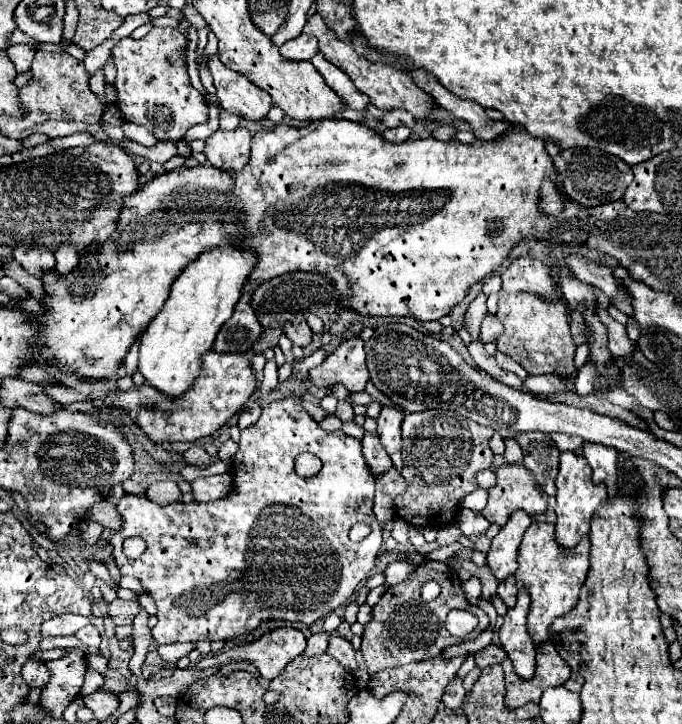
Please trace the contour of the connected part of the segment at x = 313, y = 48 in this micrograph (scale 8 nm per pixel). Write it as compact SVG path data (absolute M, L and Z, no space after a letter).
M299 34L297 38L285 42L279 48L279 54L287 60L293 60L293 62L311 60L313 54L317 54L317 38L313 38L309 34Z

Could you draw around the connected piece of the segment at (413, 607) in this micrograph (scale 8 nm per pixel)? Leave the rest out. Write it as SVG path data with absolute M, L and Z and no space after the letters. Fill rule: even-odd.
M419 566L405 582L387 588L385 594L381 596L381 600L377 602L377 606L373 608L373 618L365 626L363 644L361 644L361 652L367 662L369 674L375 674L379 670L393 668L393 666L403 666L409 662L431 660L437 654L441 654L447 646L459 644L463 640L473 640L487 628L487 624L489 624L487 614L467 602L463 590L461 590L461 580L449 566L447 566L447 580L441 580L441 594L433 602L423 602L419 590L429 578L431 578L429 574L423 574L423 566ZM453 608L467 610L479 618L477 628L465 638L451 636L445 628L445 618Z

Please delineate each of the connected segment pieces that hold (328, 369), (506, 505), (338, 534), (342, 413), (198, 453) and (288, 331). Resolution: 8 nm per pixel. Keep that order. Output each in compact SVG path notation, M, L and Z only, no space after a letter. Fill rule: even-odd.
M343 340L321 366L309 370L309 380L317 388L333 388L335 384L343 384L349 392L365 390L369 372L365 366L363 340Z
M505 464L497 470L497 484L489 490L489 502L481 514L491 524L505 526L517 510L529 516L545 514L547 494L539 492L535 476L523 464Z
M283 398L283 400L275 400L271 404L265 404L263 406L263 412L259 416L259 420L241 430L241 440L239 440L239 450L233 458L233 484L235 484L235 492L227 494L225 498L221 500L215 500L215 502L209 502L209 504L199 504L199 502L191 502L191 504L183 504L183 502L175 502L175 504L167 504L167 506L159 506L155 502L151 502L149 498L137 498L137 496L129 496L125 494L119 504L117 504L117 510L119 514L123 516L125 524L119 532L113 534L111 538L111 546L113 546L113 558L117 562L117 568L121 570L123 576L133 576L137 578L143 588L147 590L147 594L153 596L153 600L157 602L157 626L151 630L153 632L153 638L155 638L155 644L173 644L173 642L199 642L199 640L233 640L233 638L239 638L243 634L249 634L251 630L259 628L263 622L269 622L269 620L283 620L283 622L299 622L299 624L313 624L317 622L319 618L323 618L325 614L329 612L335 612L341 604L345 604L357 584L365 578L369 578L371 570L375 568L375 560L377 560L377 554L379 554L379 548L381 548L381 526L377 522L377 518L373 518L373 494L375 494L375 480L373 476L369 474L367 470L367 464L363 460L363 454L361 454L361 442L351 438L351 436L345 436L341 430L337 432L325 432L309 414L307 410L303 408L301 404L301 398ZM301 452L311 452L315 456L321 458L323 462L323 468L319 470L317 476L313 478L301 478L295 474L293 470L293 460L295 456L299 456ZM357 522L365 522L371 526L371 534L355 544L349 540L349 528ZM131 536L141 536L145 542L147 542L147 548L145 552L137 558L137 560L131 560L123 554L123 542L125 538L131 538Z
M341 400L339 402L339 406L337 406L337 410L335 410L335 416L341 420L341 422L351 422L353 420L353 406L349 404L349 402L345 402L345 400Z
M191 446L185 454L185 462L191 466L199 466L199 468L207 468L211 464L211 456L205 452L205 448L201 446Z
M301 320L301 322L285 322L283 332L297 346L307 346L313 340L313 332L311 332L311 328L307 326L305 320Z

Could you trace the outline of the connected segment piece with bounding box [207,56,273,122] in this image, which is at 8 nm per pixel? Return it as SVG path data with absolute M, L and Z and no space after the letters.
M219 56L209 58L207 66L215 80L217 98L219 98L219 104L223 110L239 116L241 120L251 120L251 122L259 122L259 120L267 118L267 114L273 106L273 100L265 90L261 90L255 84L251 84L249 80L245 80L243 74L229 70L219 60Z

